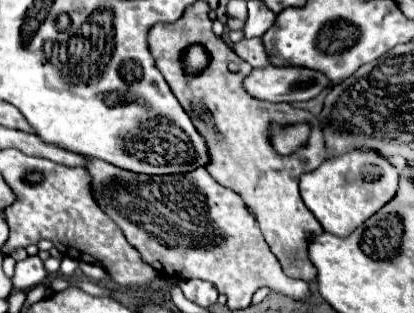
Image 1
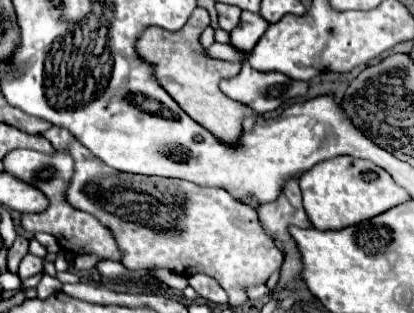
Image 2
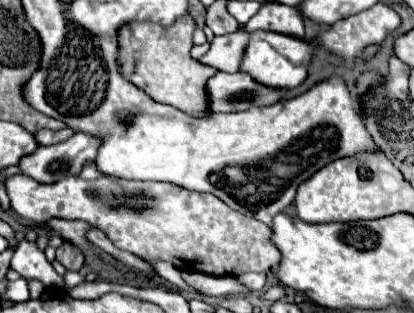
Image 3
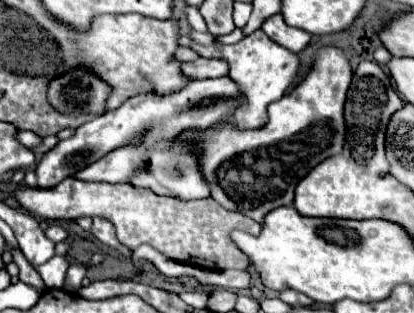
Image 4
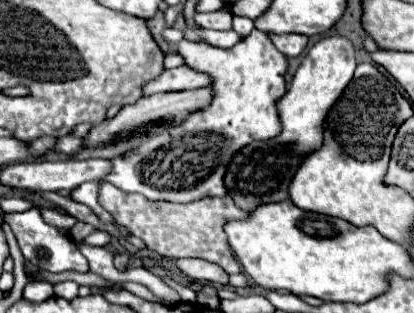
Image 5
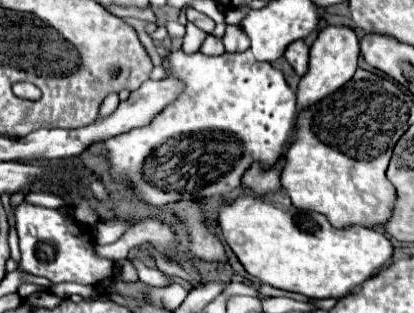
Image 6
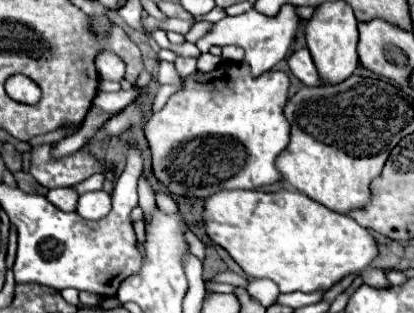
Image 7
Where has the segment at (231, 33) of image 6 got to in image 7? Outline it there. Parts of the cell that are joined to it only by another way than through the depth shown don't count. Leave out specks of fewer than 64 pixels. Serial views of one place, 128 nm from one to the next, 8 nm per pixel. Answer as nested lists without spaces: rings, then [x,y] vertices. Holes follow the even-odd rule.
[[[224,46],[222,48],[222,58],[230,62],[242,62],[244,60],[244,50],[240,46]]]

